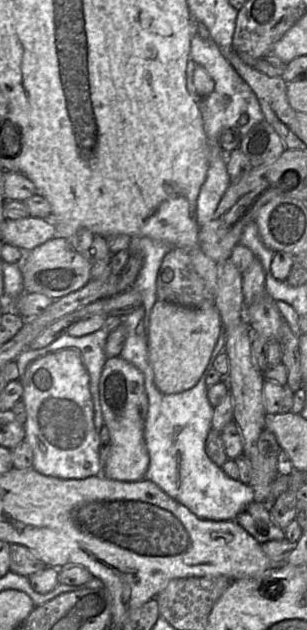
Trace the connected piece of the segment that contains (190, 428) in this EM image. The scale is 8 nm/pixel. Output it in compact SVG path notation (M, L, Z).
M131 237L130 255L140 255L142 267L132 286L141 295L140 305L123 318L127 336L119 355L137 367L144 376L148 397L148 413L144 426L144 440L149 454L149 466L145 478L156 483L170 497L186 506L201 519L221 521L235 520L237 514L254 500L254 491L239 480L229 478L208 457L205 443L212 427L214 407L207 397L206 376L213 369L216 357L225 349L226 335L222 327L209 363L198 383L191 389L176 394L162 393L154 383L153 370L148 355L148 328L152 307L157 301L156 279L163 257L172 248L170 244L148 237Z

